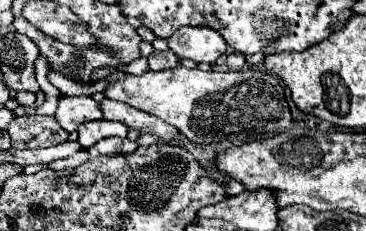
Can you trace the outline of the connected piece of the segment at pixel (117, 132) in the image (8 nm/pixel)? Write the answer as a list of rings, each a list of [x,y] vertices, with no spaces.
[[[90,121],[90,123],[82,123],[82,127],[78,127],[78,143],[82,147],[92,147],[94,143],[98,143],[100,139],[106,137],[126,137],[128,135],[128,127],[118,123],[118,121]]]

